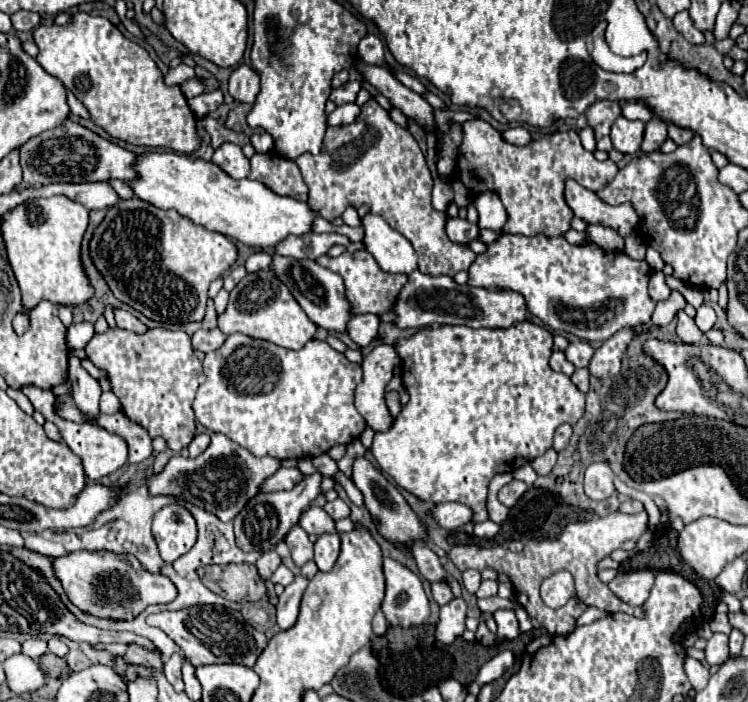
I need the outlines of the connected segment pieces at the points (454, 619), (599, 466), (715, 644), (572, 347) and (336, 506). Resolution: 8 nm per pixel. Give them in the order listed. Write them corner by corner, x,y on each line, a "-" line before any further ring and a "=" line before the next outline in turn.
454,597
450,603
440,607
440,621
436,627
436,639
444,645
450,645
458,635
462,635
466,619
466,601
464,597
=
592,463
584,473
584,491
590,499
602,501
616,493
612,483
612,469
608,463
=
714,633
710,639
708,639
708,645
706,645
706,663
708,665
722,665
730,651
728,651
728,635
724,633
=
572,341
566,351
564,351
566,359
574,365
574,367
588,367
592,355
594,355
594,349
586,343
586,341
=
336,499
332,503
326,503
324,505
324,511
332,517
332,519
344,519
344,517
350,517
350,507
342,501
342,499

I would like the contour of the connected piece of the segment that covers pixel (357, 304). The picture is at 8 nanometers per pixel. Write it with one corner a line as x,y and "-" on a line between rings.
360,249
360,251
354,251
354,253
344,251
340,257
334,257
334,259
322,255
322,257
316,259
316,263
336,271
344,279
346,295
348,295
348,301
352,305
352,313
376,313
376,315
384,315
384,313
392,311
394,305
396,305
396,299
400,295
400,289
408,281
408,275
382,271
366,249

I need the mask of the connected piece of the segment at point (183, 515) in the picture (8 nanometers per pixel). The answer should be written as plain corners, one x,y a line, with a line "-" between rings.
172,503
154,515
152,533
158,543
160,557
166,563
174,563
194,547
196,521
182,505

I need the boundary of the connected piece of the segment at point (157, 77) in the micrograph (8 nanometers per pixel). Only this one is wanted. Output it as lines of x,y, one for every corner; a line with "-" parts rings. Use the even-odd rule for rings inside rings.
76,13
76,17
68,25
38,25
34,29
34,43
40,49
36,61
42,65
42,69
58,77
64,87
88,107
92,121
108,131
114,139
142,147
168,147
176,153
186,155
198,149
200,141
196,135
196,117
190,111
180,87
166,85
148,51
138,43
126,39
108,19
88,13

